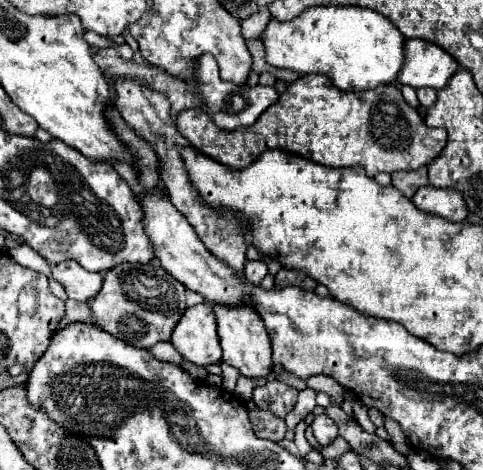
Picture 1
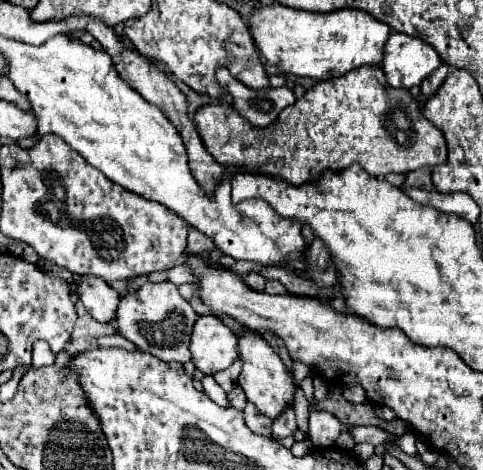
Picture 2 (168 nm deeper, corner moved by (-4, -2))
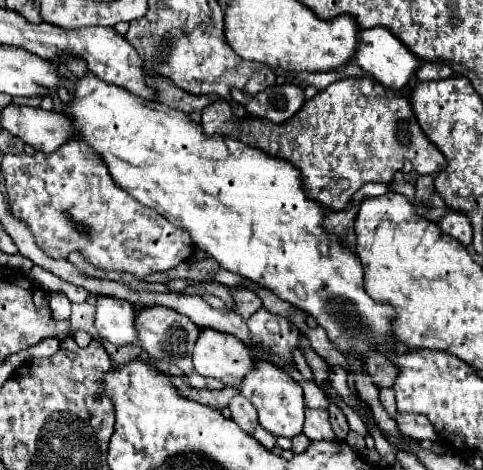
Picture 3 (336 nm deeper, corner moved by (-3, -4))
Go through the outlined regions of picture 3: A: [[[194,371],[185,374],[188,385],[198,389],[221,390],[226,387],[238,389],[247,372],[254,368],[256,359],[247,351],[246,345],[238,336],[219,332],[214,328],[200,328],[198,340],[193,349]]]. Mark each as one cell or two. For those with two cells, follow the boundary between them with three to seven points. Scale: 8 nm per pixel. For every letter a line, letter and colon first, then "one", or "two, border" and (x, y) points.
A: two, border (193, 371), (203, 376), (215, 377), (225, 387)

